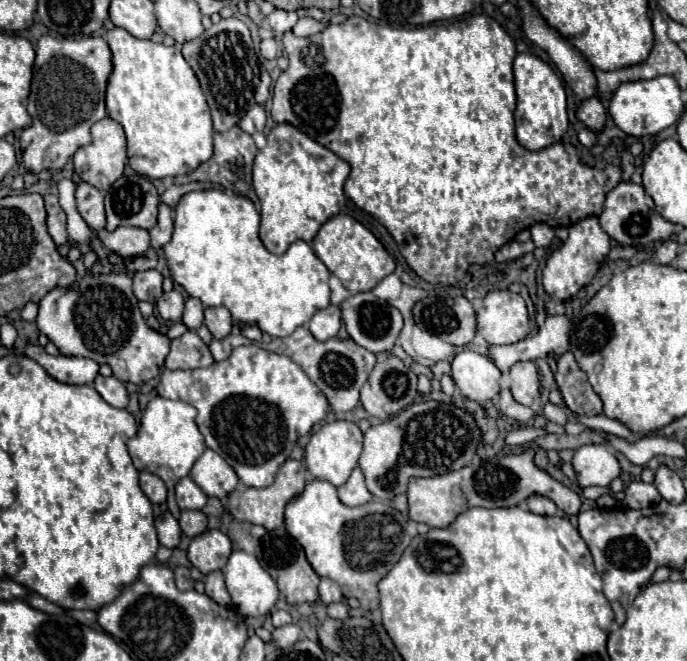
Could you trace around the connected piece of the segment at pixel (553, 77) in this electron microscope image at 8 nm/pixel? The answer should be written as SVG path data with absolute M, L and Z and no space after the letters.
M518 53L514 59L514 81L516 81L516 137L528 151L540 151L552 143L558 143L568 129L566 113L566 91L560 77L548 63L532 53Z

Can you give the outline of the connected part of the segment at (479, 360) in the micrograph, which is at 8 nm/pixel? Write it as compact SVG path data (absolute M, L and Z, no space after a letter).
M462 351L452 359L450 377L462 395L478 403L490 401L498 395L498 367L492 363L492 359L474 351Z

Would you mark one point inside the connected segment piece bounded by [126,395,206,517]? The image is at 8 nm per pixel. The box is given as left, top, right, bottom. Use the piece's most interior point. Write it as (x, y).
(168, 442)

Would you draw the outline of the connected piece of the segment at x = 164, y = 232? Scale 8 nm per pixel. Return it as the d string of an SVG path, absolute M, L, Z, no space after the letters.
M166 203L158 205L158 223L150 231L150 244L154 249L162 249L172 237L172 209Z

